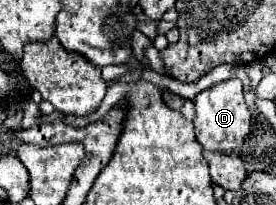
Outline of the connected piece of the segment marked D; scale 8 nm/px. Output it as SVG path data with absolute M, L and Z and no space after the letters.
M228 79L222 81L210 89L204 89L194 97L194 109L196 109L196 139L198 143L208 149L208 151L222 151L230 153L234 151L244 137L250 133L250 123L252 115L244 103L244 93L242 93L242 81L240 79Z

